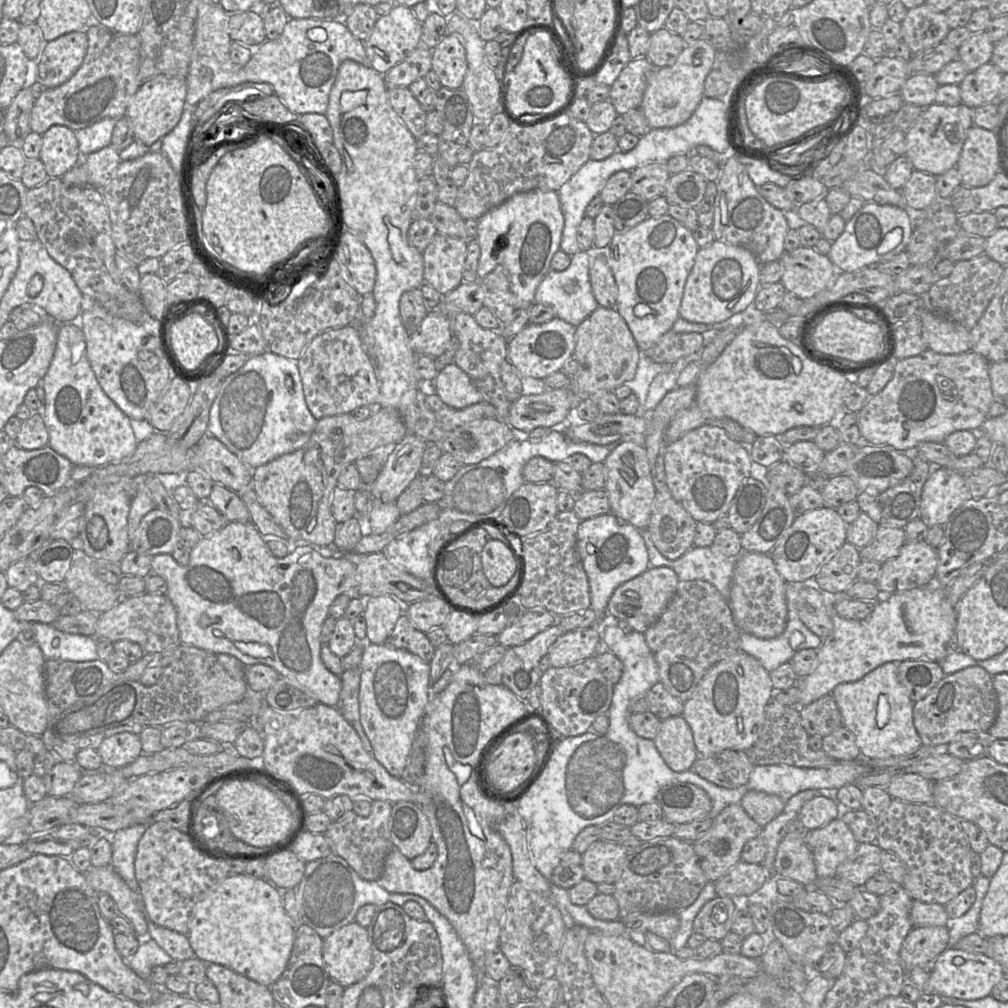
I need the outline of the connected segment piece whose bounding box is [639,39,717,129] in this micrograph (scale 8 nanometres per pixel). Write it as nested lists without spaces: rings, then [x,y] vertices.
[[[701,39],[686,45],[673,65],[655,68],[639,107],[651,129],[671,128],[686,122],[704,97],[704,83],[712,69],[716,69],[717,50]]]

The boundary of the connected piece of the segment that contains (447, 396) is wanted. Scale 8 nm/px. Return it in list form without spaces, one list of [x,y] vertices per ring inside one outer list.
[[[454,362],[438,373],[433,381],[433,389],[446,405],[454,409],[484,401],[468,374]]]

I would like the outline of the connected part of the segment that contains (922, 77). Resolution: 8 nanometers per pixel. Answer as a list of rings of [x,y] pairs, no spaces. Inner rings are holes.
[[[911,73],[898,92],[904,104],[926,108],[935,103],[939,84],[935,76],[927,73]]]

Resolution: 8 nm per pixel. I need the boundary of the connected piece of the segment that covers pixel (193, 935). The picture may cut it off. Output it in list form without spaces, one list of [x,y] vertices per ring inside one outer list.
[[[230,874],[212,886],[192,912],[187,934],[195,957],[220,964],[271,986],[287,967],[294,943],[294,923],[285,911],[282,891],[267,878]]]

